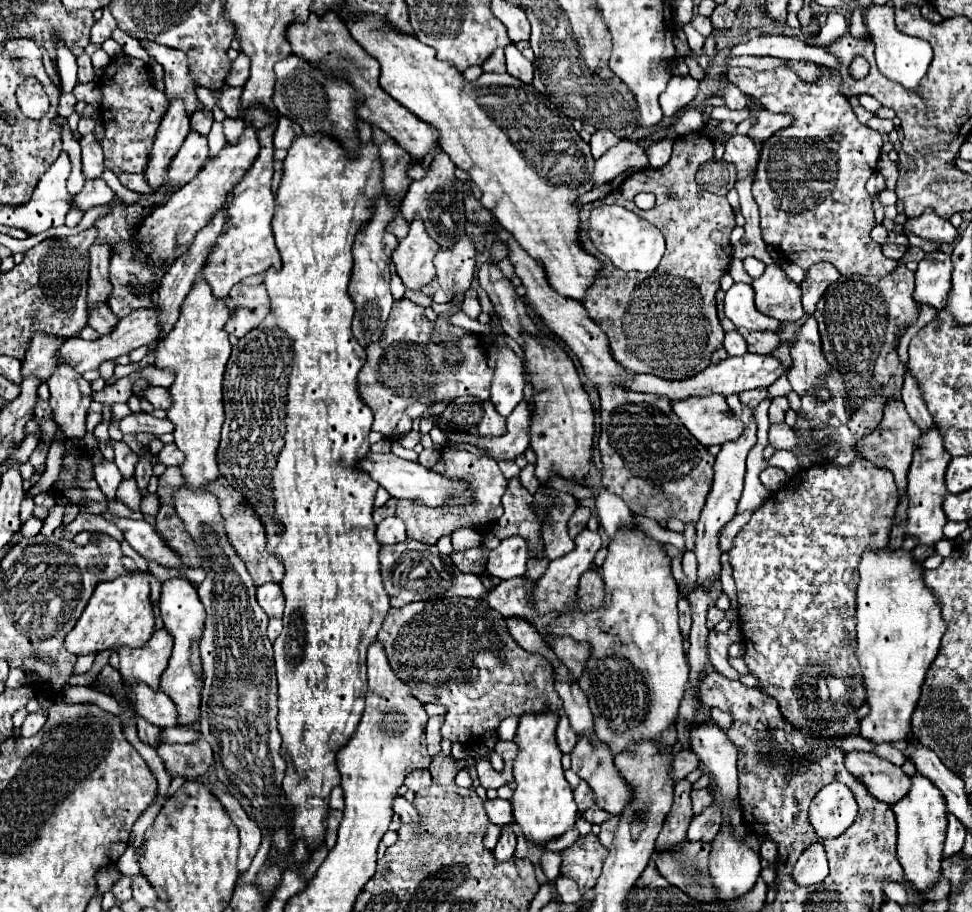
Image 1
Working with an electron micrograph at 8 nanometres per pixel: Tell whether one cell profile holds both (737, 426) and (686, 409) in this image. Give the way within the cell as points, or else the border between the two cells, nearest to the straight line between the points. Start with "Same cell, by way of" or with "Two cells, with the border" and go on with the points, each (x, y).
Same cell, by way of (716, 421)

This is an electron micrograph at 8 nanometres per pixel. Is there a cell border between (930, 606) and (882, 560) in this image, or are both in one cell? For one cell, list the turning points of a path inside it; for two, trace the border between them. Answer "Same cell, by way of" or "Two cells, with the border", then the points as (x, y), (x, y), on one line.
Same cell, by way of (905, 586)

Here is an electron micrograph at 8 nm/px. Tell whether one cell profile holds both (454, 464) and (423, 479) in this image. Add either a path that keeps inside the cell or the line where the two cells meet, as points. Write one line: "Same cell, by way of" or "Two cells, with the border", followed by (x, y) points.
Two cells, with the border (472, 500), (472, 491), (470, 491), (468, 483), (461, 482), (460, 480), (449, 480), (448, 478), (445, 478), (441, 473)

